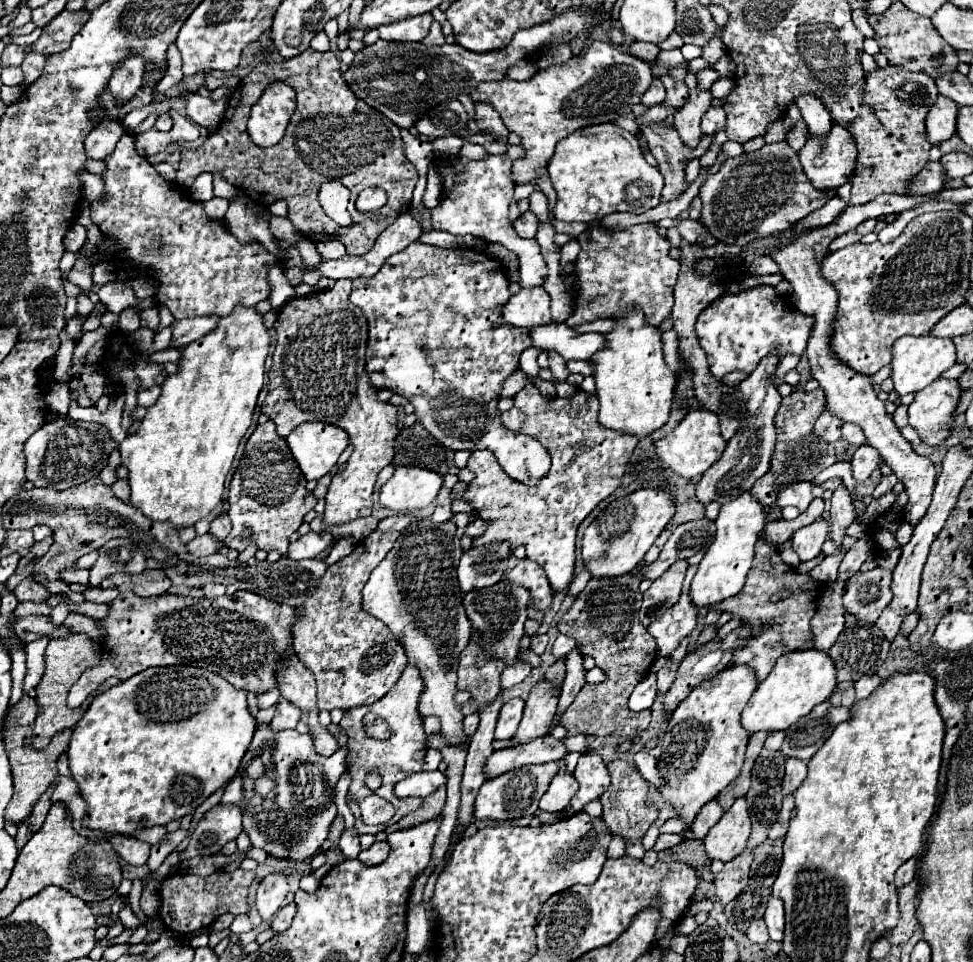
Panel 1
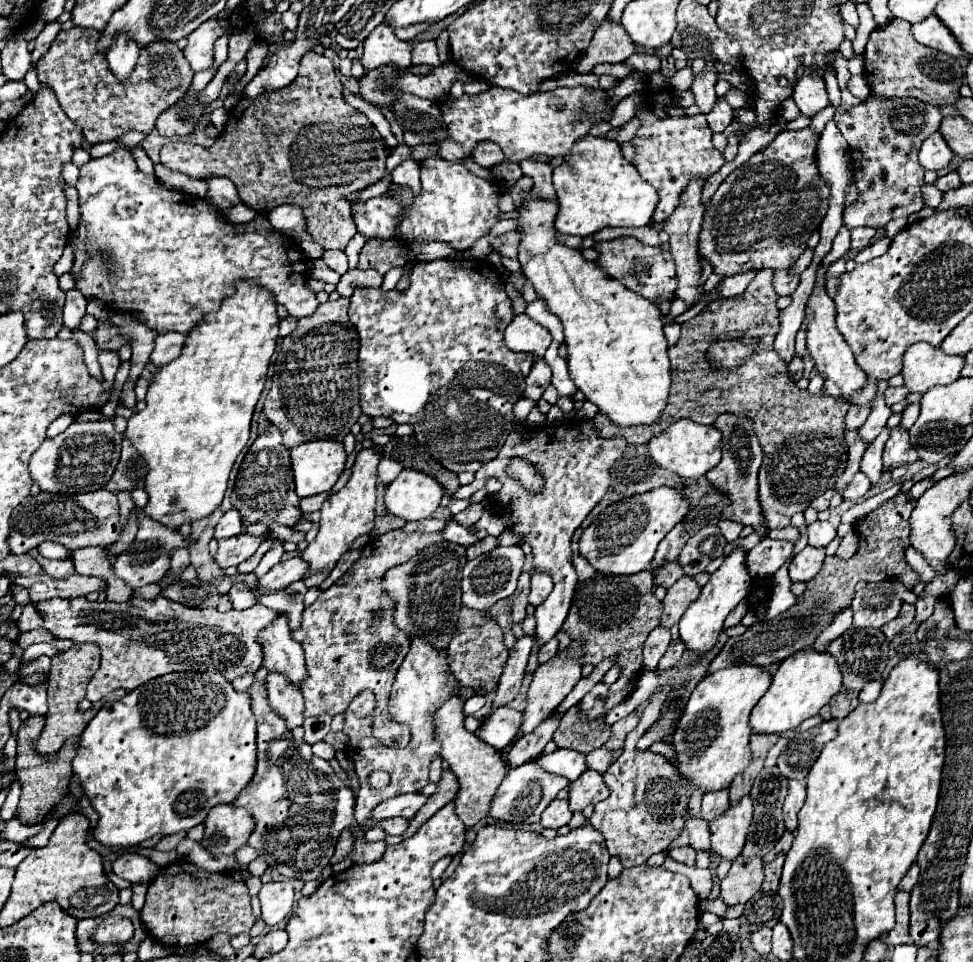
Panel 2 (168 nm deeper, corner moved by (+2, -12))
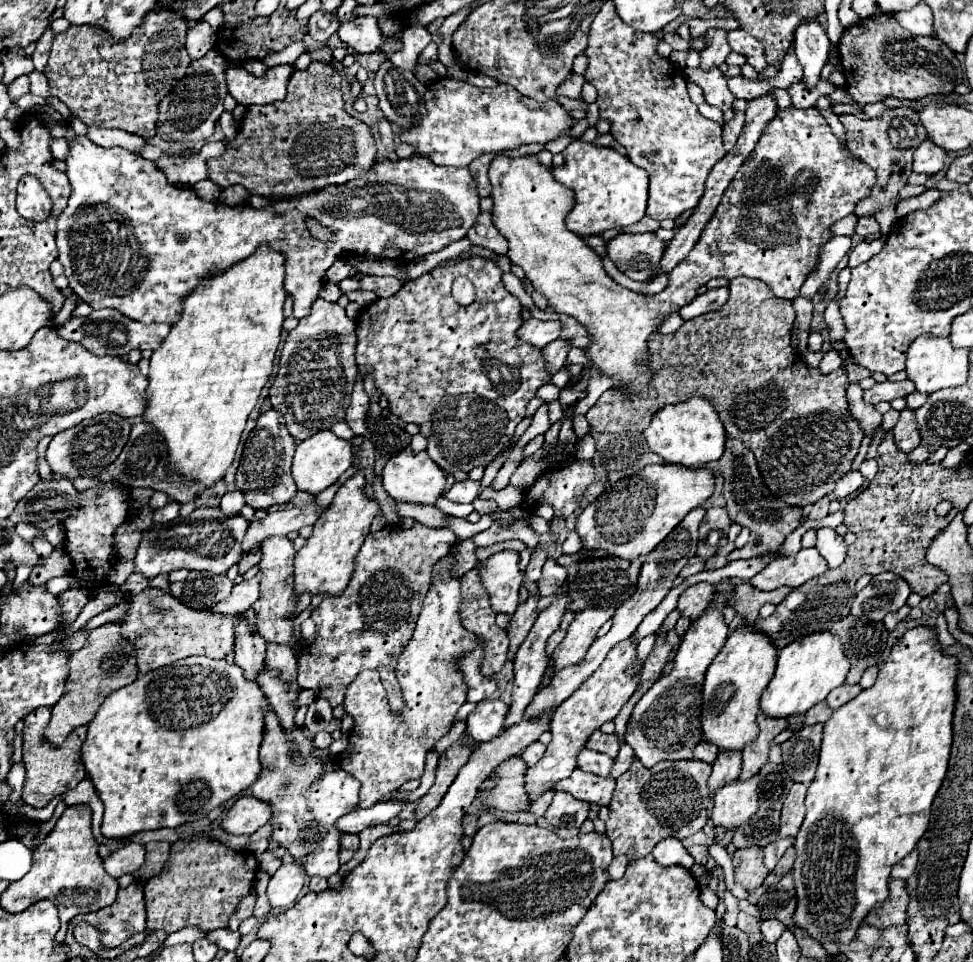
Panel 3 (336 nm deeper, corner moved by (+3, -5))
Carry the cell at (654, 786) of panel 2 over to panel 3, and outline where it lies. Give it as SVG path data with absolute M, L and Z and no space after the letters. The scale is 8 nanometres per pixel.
M638 759L632 763L630 771L626 771L622 777L616 779L616 791L610 803L610 819L606 821L608 827L608 839L612 841L614 855L626 855L630 861L640 859L642 855L652 853L654 845L666 837L686 839L694 833L698 833L706 821L710 819L710 789L708 789L708 777L710 777L712 765L692 759L692 761L662 761L654 767L644 767Z

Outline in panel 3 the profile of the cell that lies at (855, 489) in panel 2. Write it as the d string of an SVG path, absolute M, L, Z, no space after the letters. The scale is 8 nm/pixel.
M850 471L850 473L842 475L842 479L836 483L834 495L836 495L838 499L844 499L844 497L856 493L862 485L864 485L864 477L860 475L860 471Z

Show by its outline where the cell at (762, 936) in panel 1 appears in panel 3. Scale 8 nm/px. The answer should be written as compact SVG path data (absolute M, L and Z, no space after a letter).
M768 919L768 921L760 923L760 929L762 929L762 935L764 935L764 939L768 943L776 943L780 939L782 931L786 929L786 925L780 923L780 921L776 921L776 919Z

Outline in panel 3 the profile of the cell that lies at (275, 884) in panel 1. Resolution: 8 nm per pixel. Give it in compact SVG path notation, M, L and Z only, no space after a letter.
M284 863L268 883L268 899L274 909L282 911L296 903L304 887L304 873L298 863Z

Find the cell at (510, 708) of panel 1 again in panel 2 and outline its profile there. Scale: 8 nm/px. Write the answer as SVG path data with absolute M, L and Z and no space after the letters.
M503 706L501 710L493 712L493 716L489 716L483 722L477 736L483 742L487 742L489 746L493 746L497 750L503 750L515 740L517 732L521 728L521 716L523 716L521 712L517 712L509 706Z

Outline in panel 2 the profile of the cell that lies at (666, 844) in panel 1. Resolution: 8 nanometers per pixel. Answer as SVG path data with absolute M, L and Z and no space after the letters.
M681 846L681 848L673 848L669 850L669 856L677 862L683 862L687 866L693 866L695 864L695 850L693 846Z

